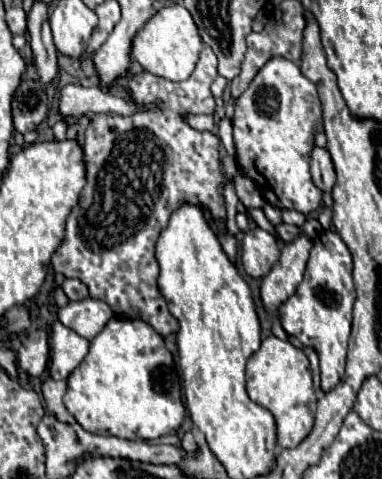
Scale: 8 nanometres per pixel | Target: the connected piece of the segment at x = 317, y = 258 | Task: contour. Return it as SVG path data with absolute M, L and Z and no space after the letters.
M325 230L317 242L313 242L303 282L297 286L295 294L279 306L281 326L287 334L301 340L303 346L313 346L321 362L321 390L333 390L343 372L347 356L347 338L351 333L351 310L355 302L355 288L351 276L353 264L345 242L337 232Z

